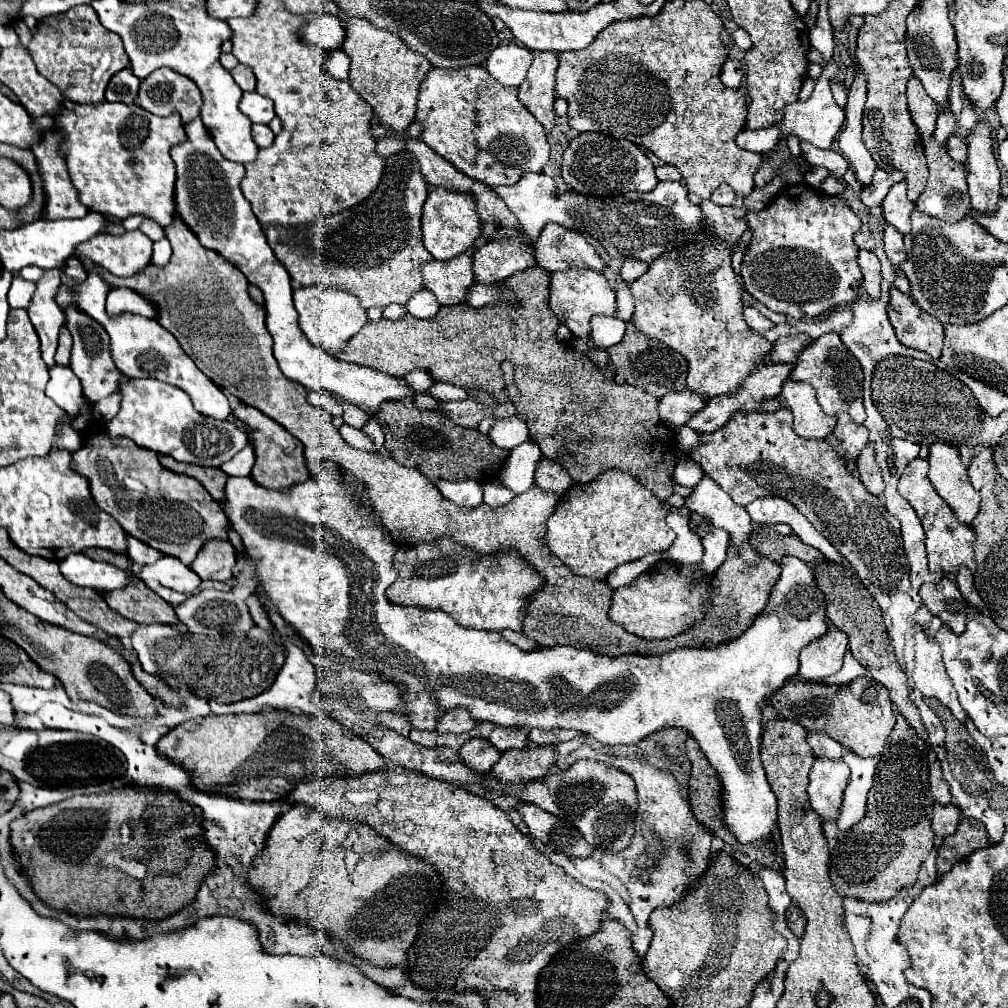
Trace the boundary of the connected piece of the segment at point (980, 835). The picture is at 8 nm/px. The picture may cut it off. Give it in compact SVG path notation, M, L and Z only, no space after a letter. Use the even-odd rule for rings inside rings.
M963 818L955 830L955 834L945 836L943 844L937 848L937 872L945 874L951 866L979 848L987 848L989 838L985 834L985 826L981 822Z

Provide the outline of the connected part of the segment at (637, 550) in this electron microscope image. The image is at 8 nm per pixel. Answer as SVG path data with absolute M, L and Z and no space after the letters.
M609 470L605 474L599 474L589 484L573 484L571 490L567 490L557 506L555 512L545 522L545 544L547 548L577 576L587 576L593 580L605 580L611 570L625 562L641 560L643 556L651 552L665 552L673 542L676 535L666 523L666 513L663 504L651 496L651 492L641 486L631 474Z

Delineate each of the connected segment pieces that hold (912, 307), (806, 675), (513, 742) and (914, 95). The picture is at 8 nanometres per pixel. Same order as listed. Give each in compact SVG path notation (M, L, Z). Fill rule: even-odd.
M895 286L889 294L891 300L887 306L887 316L899 342L909 348L923 350L937 360L943 348L943 324L935 316L923 312L911 296L899 292Z
M831 628L821 642L811 642L799 654L799 678L803 682L823 682L843 666L843 654L847 652L847 634Z
M497 726L491 736L489 742L499 750L499 752L507 752L511 748L523 748L525 746L525 732L523 730L501 730L501 726Z
M911 78L907 84L907 102L909 102L911 120L917 126L921 138L929 138L935 130L937 108L933 106L933 100L925 94L925 90L917 78Z

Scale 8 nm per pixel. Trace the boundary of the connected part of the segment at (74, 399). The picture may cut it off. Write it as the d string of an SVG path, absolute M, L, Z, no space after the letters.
M55 364L49 374L51 380L45 394L67 414L81 414L85 410L85 398L81 398L81 382L77 376L71 376L71 368Z

